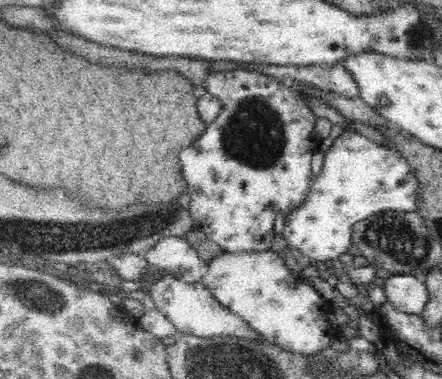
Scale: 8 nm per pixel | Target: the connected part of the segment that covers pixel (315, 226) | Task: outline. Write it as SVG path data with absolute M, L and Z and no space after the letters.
M345 128L324 153L319 174L313 176L309 197L287 217L283 237L312 262L336 260L352 244L353 225L380 211L417 212L417 174L400 154Z

